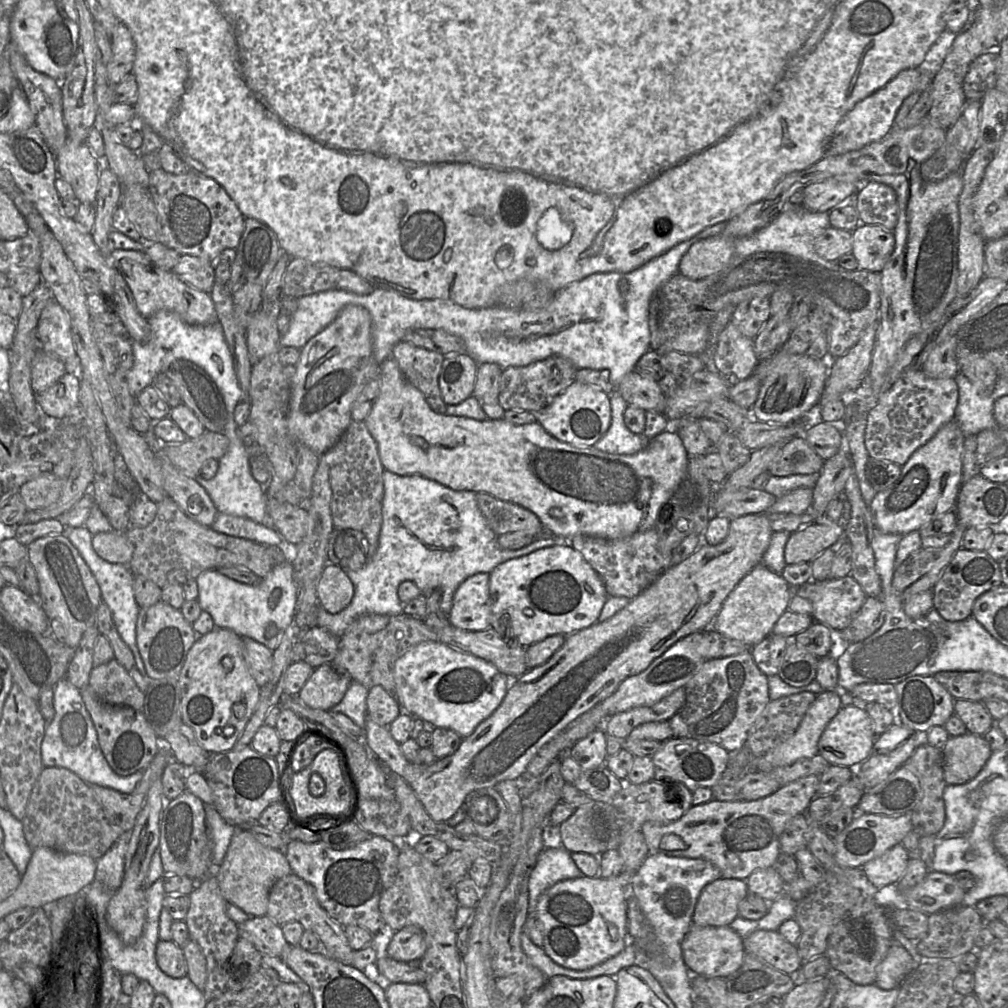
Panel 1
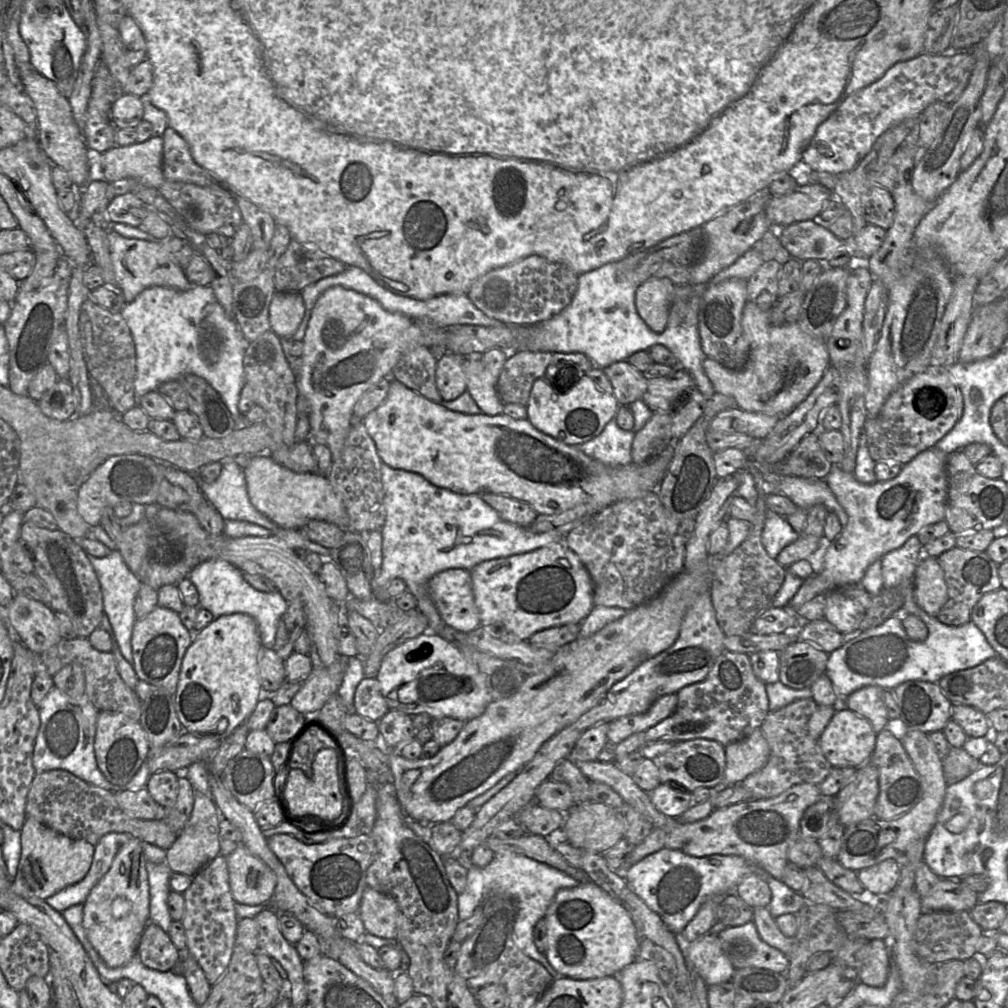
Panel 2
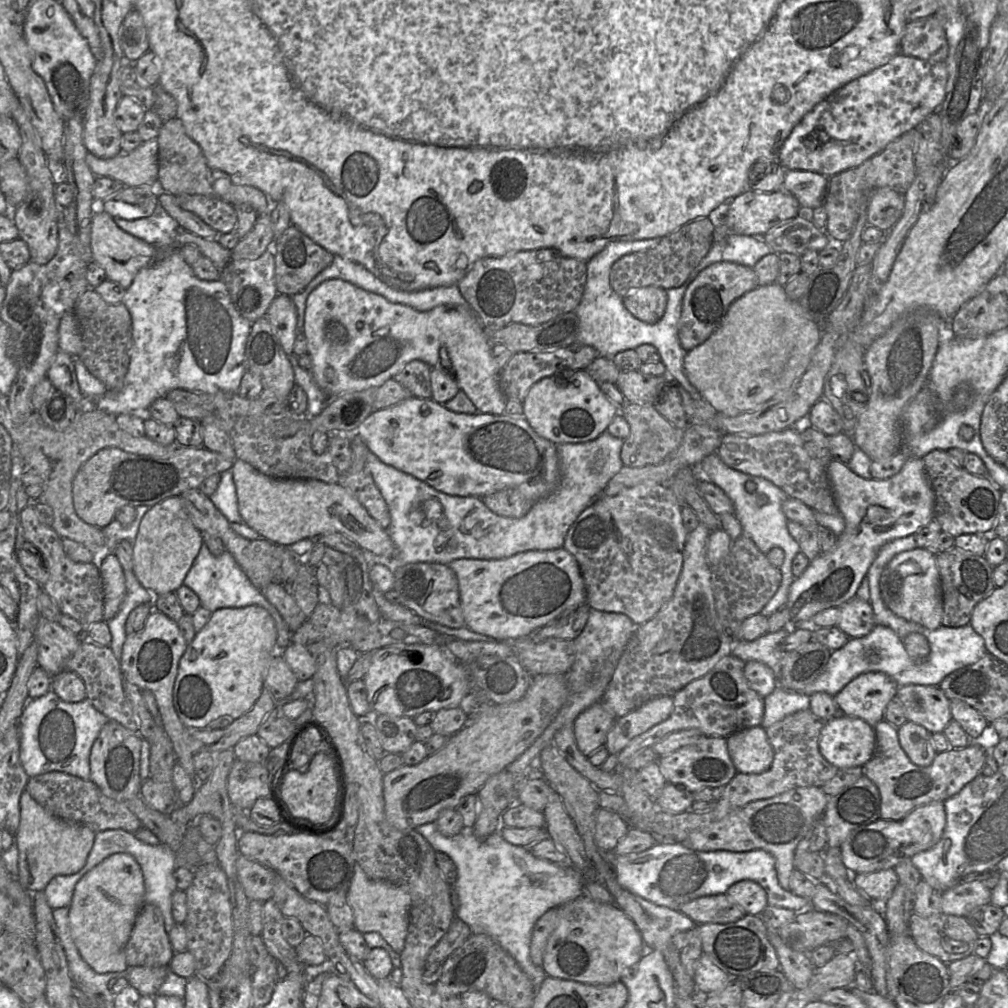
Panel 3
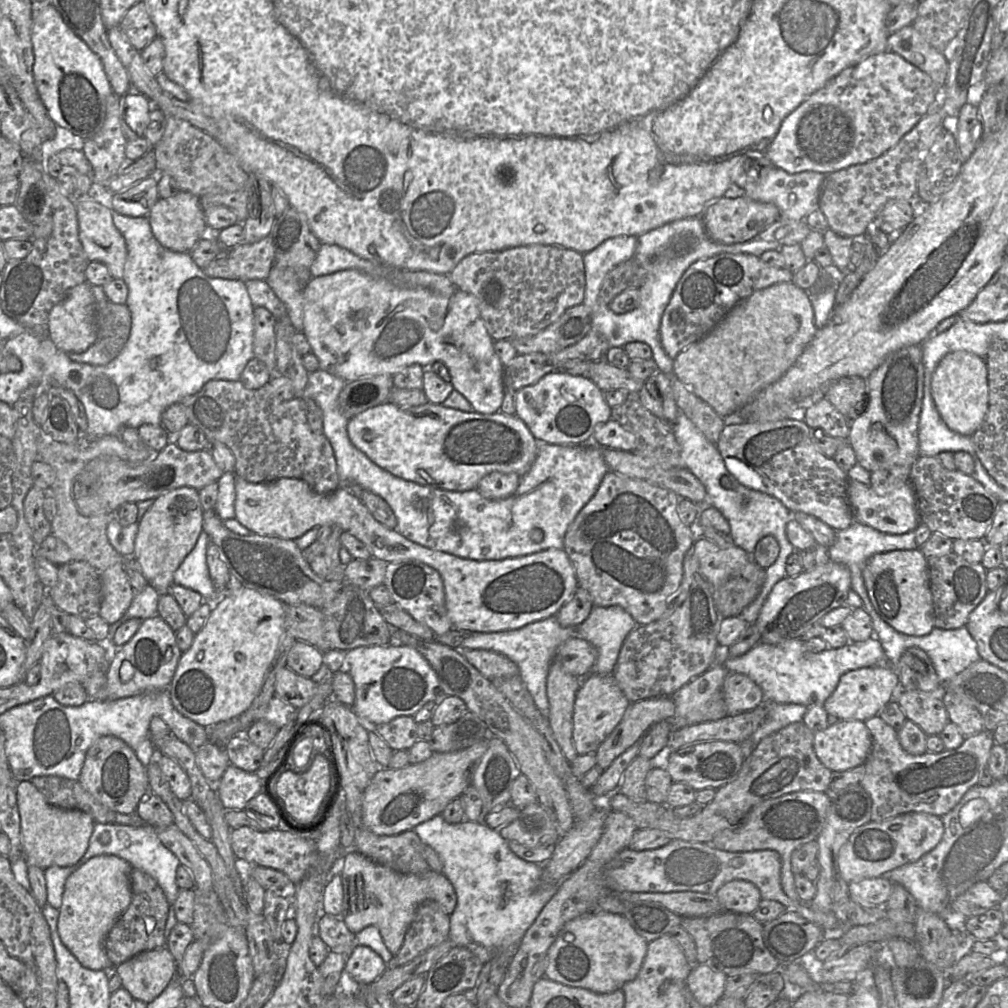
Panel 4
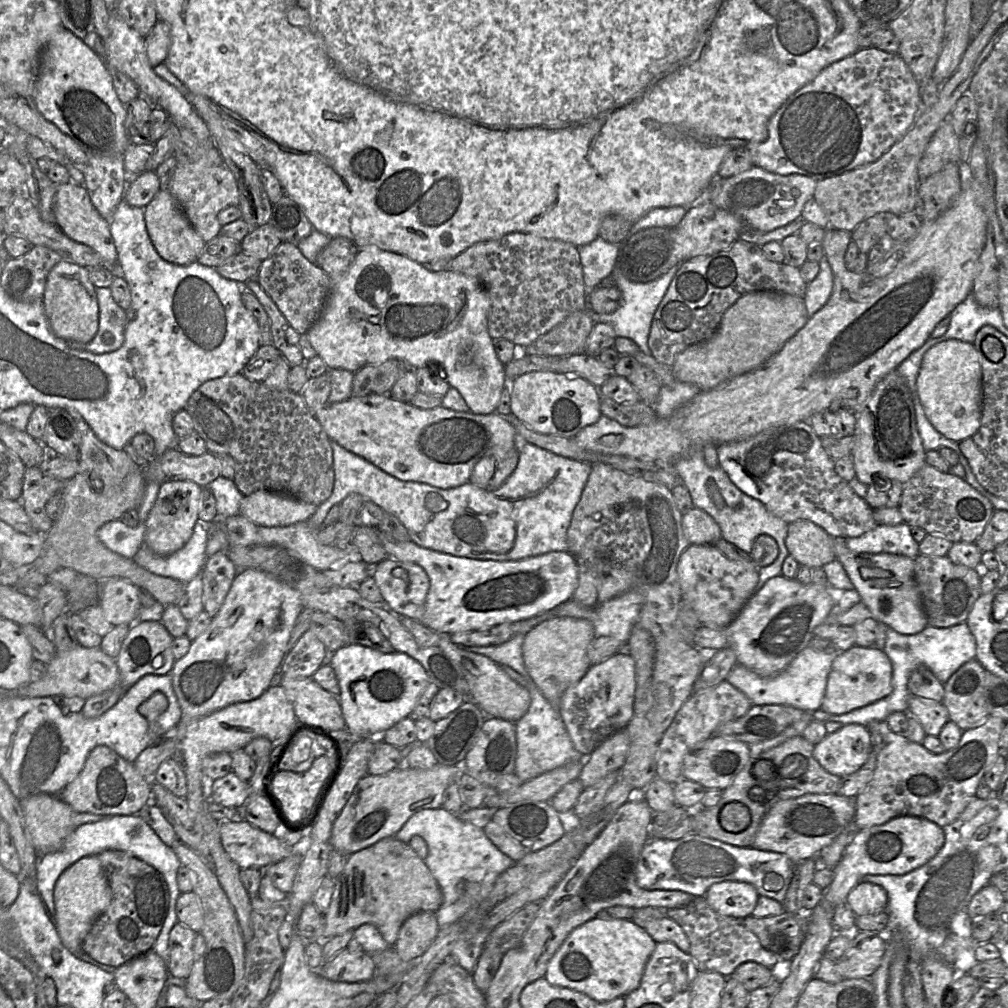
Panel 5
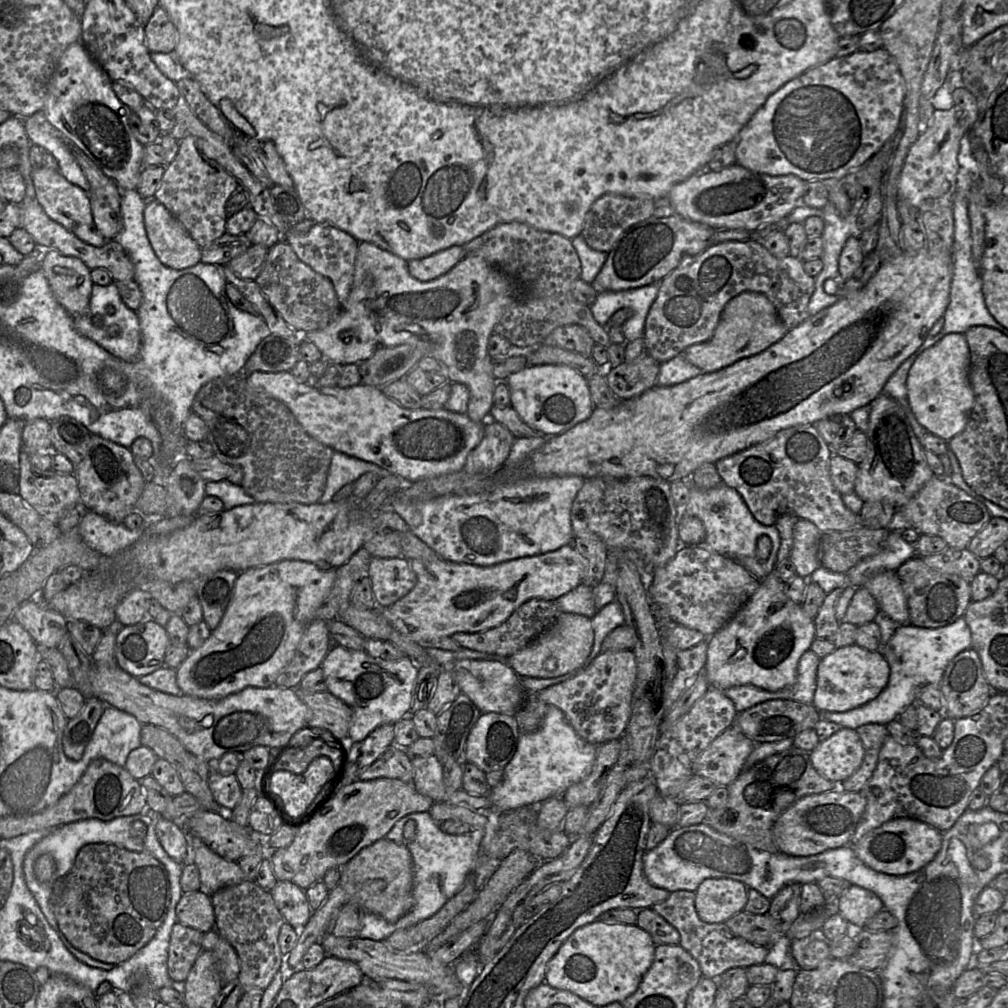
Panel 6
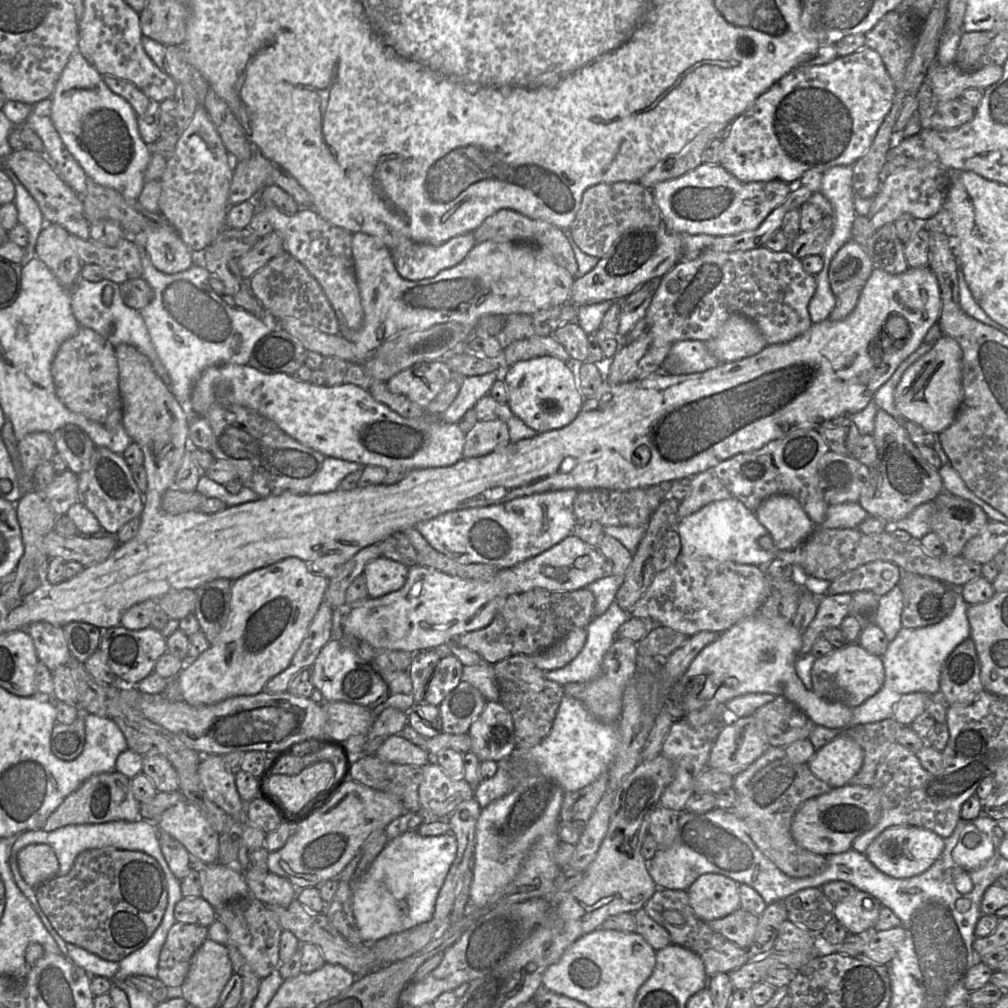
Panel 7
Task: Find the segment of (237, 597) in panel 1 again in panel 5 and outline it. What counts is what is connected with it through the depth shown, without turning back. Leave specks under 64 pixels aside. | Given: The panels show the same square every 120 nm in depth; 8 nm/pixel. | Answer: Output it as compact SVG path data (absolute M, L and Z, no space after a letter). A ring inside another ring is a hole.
M198 520L189 541L170 556L157 555L143 543L133 561L153 574L187 584L201 574L208 558L208 525Z

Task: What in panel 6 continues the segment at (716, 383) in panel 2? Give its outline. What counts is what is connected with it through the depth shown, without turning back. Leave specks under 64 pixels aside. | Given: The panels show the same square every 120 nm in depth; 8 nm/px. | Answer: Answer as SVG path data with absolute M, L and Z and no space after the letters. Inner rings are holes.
M742 292L726 304L712 337L707 341L690 345L680 354L705 373L713 372L764 351L780 340L787 331L767 296L759 292Z

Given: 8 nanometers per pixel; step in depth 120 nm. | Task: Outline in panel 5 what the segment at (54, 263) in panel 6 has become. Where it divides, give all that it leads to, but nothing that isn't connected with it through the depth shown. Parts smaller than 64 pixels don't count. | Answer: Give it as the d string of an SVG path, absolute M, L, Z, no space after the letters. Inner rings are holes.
M70 260L58 262L49 272L42 298L52 332L66 341L90 342L99 326L99 306L88 268Z

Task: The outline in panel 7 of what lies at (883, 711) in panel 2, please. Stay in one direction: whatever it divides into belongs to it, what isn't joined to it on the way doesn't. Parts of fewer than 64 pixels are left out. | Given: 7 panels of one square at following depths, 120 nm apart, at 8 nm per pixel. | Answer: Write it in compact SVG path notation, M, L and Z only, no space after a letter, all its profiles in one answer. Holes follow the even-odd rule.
M848 643L817 658L811 668L812 691L825 700L838 702L852 709L875 695L882 688L884 679L882 658L870 654L858 643Z

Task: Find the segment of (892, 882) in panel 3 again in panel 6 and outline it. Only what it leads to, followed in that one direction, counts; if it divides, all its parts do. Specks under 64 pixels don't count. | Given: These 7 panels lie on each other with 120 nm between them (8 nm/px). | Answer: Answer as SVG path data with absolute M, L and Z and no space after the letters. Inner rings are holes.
M849 885L839 896L838 913L851 925L852 932L865 928L866 924L884 909L882 900L872 891Z

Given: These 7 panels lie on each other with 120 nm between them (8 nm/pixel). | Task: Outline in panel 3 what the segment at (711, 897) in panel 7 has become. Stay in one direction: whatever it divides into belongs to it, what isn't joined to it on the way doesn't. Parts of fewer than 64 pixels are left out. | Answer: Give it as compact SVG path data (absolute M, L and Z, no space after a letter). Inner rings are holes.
M741 880L734 883L727 890L726 895L750 915L761 915L768 905L765 889L753 880Z

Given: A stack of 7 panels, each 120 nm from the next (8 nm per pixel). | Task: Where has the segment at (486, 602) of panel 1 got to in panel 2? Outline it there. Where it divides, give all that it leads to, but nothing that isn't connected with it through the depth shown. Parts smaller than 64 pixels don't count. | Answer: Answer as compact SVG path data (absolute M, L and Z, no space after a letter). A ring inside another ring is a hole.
M452 568L439 572L429 580L428 592L449 627L469 633L480 626L469 570Z

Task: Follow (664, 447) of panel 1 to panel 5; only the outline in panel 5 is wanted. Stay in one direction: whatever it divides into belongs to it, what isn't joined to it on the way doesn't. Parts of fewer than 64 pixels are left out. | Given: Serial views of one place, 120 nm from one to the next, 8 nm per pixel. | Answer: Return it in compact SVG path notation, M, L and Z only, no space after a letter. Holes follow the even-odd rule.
M370 394L366 396L351 396L350 398L336 403L329 403L324 406L321 410L314 414L317 421L321 424L322 428L328 435L328 437L337 442L343 448L350 452L353 452L362 458L366 459L376 467L380 468L389 475L402 480L402 481L413 481L428 484L434 487L447 489L460 486L466 482L469 482L470 475L475 464L486 455L507 455L508 452L513 451L517 448L518 436L516 429L509 417L504 417L498 413L491 414L474 414L471 411L461 412L455 411L442 407L441 405L433 409L421 409L411 405L409 402L402 402L391 398L389 395Z

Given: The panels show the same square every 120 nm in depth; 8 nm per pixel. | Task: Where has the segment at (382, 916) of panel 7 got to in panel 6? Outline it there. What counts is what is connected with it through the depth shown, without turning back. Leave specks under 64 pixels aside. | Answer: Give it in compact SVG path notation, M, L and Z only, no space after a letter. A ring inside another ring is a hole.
M413 812L399 819L385 838L395 843L404 843L411 853L413 860L413 908L400 917L395 923L386 921L383 917L360 910L361 930L359 938L385 941L397 930L413 926L425 919L430 918L438 912L448 899L455 896L464 887L467 875L473 871L477 872L474 886L481 890L490 877L499 867L501 861L482 855L480 851L480 839L476 835L463 834L451 835L440 829L439 822L435 821L429 812ZM409 820L414 820L416 836L412 841L405 841L403 829Z

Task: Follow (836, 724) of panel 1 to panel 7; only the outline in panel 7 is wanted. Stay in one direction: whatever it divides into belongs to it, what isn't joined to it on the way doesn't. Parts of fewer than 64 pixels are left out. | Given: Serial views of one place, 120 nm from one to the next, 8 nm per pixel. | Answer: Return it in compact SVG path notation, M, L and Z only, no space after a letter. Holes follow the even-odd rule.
M838 733L825 746L818 749L807 762L810 771L831 788L850 784L863 764L861 746L849 736Z

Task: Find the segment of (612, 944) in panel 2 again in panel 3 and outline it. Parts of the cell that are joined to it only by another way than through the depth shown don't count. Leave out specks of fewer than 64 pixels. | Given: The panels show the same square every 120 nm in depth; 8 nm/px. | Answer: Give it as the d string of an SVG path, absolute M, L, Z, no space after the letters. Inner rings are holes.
M582 895L559 907L558 923L547 941L542 968L552 978L609 985L633 972L645 946L633 921L614 903L599 903Z

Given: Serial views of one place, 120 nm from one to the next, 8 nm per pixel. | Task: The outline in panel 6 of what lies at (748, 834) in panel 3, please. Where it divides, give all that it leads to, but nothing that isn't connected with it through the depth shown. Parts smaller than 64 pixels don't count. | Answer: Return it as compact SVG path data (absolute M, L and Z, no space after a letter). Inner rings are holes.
M840 787L804 796L777 818L773 825L774 841L779 852L803 857L850 845L865 809L866 799L862 792L845 792Z

